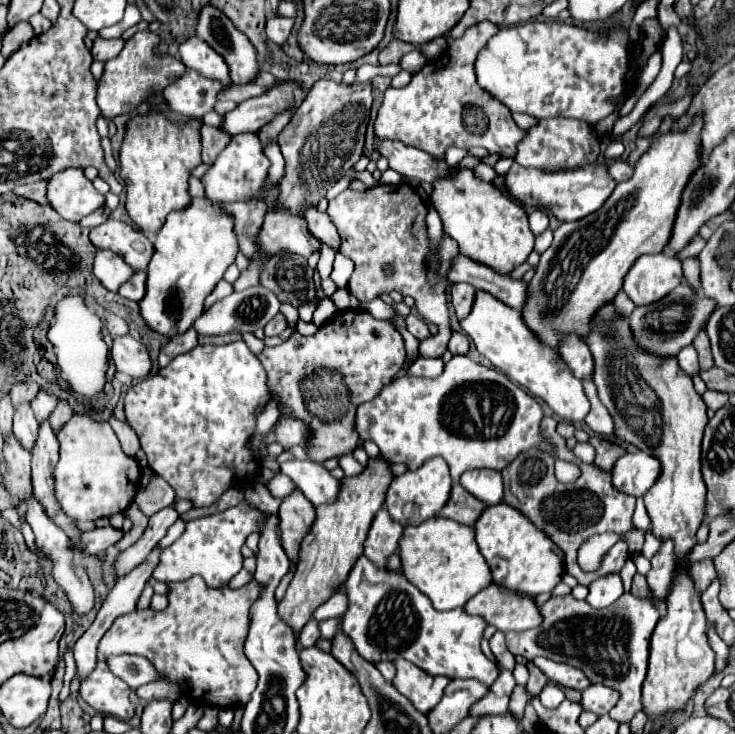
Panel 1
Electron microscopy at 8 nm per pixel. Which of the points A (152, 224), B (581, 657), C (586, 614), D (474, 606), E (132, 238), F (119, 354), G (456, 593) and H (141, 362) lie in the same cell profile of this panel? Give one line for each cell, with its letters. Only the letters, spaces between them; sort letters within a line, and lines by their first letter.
A
B C
D
E
F H
G

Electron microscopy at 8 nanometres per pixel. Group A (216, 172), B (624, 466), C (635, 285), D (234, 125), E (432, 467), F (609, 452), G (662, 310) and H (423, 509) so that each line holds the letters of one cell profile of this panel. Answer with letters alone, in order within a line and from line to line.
A
B
C
D
E H
F
G

